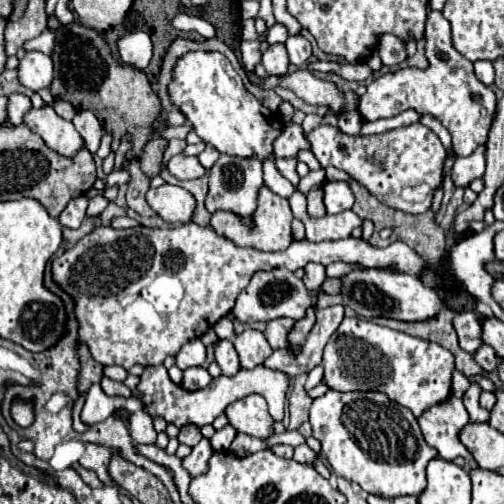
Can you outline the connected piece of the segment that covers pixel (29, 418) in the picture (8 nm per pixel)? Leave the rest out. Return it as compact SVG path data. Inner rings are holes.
M15 398L13 404L11 404L11 416L13 416L13 420L15 420L21 428L31 426L33 420L35 420L35 414L33 414L33 400Z

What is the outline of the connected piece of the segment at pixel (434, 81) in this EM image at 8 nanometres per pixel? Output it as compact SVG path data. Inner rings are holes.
M431 12L427 16L425 28L429 30L429 46L425 48L425 56L429 58L429 66L425 70L421 70L421 68L401 68L397 72L387 72L387 74L375 78L373 82L367 84L367 92L361 96L359 112L367 120L393 118L393 116L397 116L399 112L403 112L407 108L413 108L419 114L429 114L429 116L437 118L449 130L451 138L453 138L453 150L455 150L455 154L457 156L469 156L469 154L475 152L477 146L483 146L487 142L487 132L489 132L491 122L493 122L493 116L495 116L495 102L497 102L497 98L495 98L493 90L489 86L485 86L475 76L475 72L471 70L473 68L473 62L465 60L453 48L453 42L451 42L451 26L443 18L441 12Z

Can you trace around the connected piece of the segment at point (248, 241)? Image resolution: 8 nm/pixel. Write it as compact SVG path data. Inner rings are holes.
M261 186L259 188L259 198L257 198L257 208L251 214L249 224L243 218L239 218L237 214L227 212L227 210L213 212L209 224L211 224L211 228L215 230L217 236L223 236L223 238L231 240L235 246L255 248L255 250L263 250L263 252L283 252L293 242L291 222L293 222L293 214L291 214L291 208L289 208L289 200L277 196L267 186Z

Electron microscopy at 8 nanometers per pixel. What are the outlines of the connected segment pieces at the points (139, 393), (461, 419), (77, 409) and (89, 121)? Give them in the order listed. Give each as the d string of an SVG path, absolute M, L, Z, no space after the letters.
M163 364L159 366L147 366L145 372L141 374L141 382L133 388L131 396L139 398L143 402L143 410L153 416L153 418L163 418L165 422L175 424L177 428L185 426L185 424L195 424L195 426L205 426L211 424L217 416L223 414L225 406L247 396L247 394L261 394L267 404L269 404L269 412L273 420L283 420L283 412L285 412L285 390L287 390L289 378L285 374L279 374L275 370L267 370L265 366L257 366L253 370L239 370L235 376L219 376L215 378L215 382L211 382L211 386L203 388L201 392L189 392L183 390L181 386L177 386Z
M449 396L445 402L439 402L425 410L419 416L419 426L423 430L425 442L433 446L441 458L453 460L457 456L463 456L469 460L471 468L477 468L469 450L459 442L459 426L465 426L469 422L469 414L463 406L463 402L455 396Z
M79 392L77 404L73 404L73 430L75 430L75 432L87 432L87 430L89 430L89 424L85 424L85 422L81 420L83 402L85 402L85 392Z
M89 110L77 112L75 118L73 118L73 124L75 124L77 132L83 136L85 148L87 148L91 154L95 154L97 148L99 148L101 134L103 134L103 126L101 126L99 120L95 118L95 114L91 114Z

